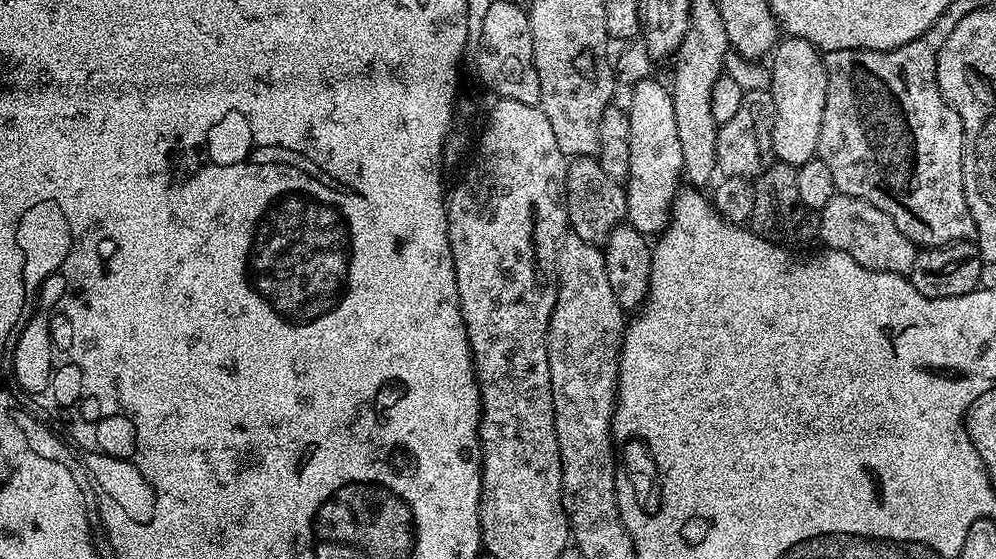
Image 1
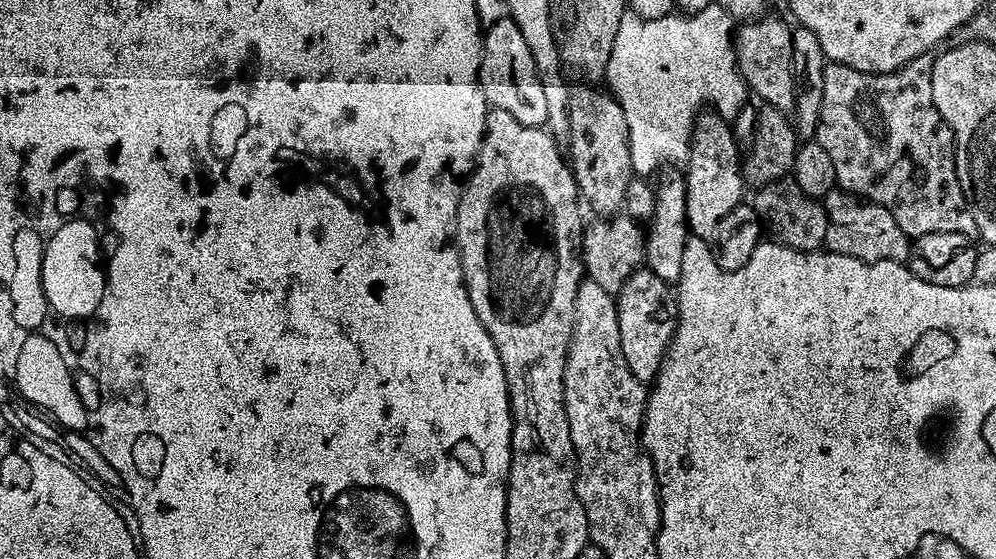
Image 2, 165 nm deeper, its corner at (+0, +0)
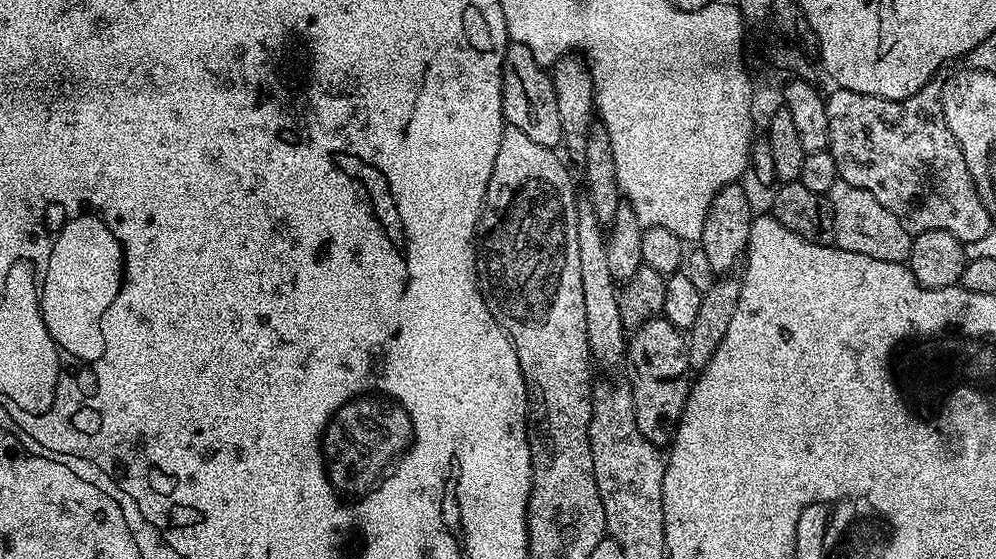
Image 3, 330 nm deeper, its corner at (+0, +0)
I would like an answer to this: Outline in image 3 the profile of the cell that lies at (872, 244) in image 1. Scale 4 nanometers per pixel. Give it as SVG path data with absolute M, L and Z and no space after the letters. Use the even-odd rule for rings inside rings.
M837 178L826 195L834 214L835 247L854 254L866 254L866 258L878 258L882 262L904 264L907 261L913 233L904 229L899 218L886 210L870 190L850 186L850 182Z

